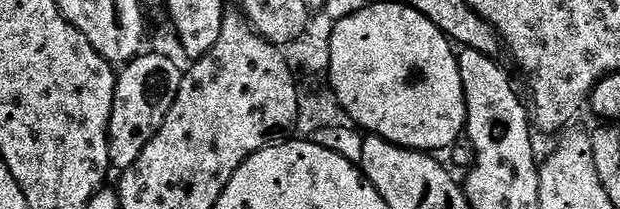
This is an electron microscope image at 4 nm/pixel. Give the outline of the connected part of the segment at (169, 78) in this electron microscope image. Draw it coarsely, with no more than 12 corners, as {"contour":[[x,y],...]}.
{"contour":[[161,54],[116,75],[114,163],[136,158],[175,104],[182,67]]}

